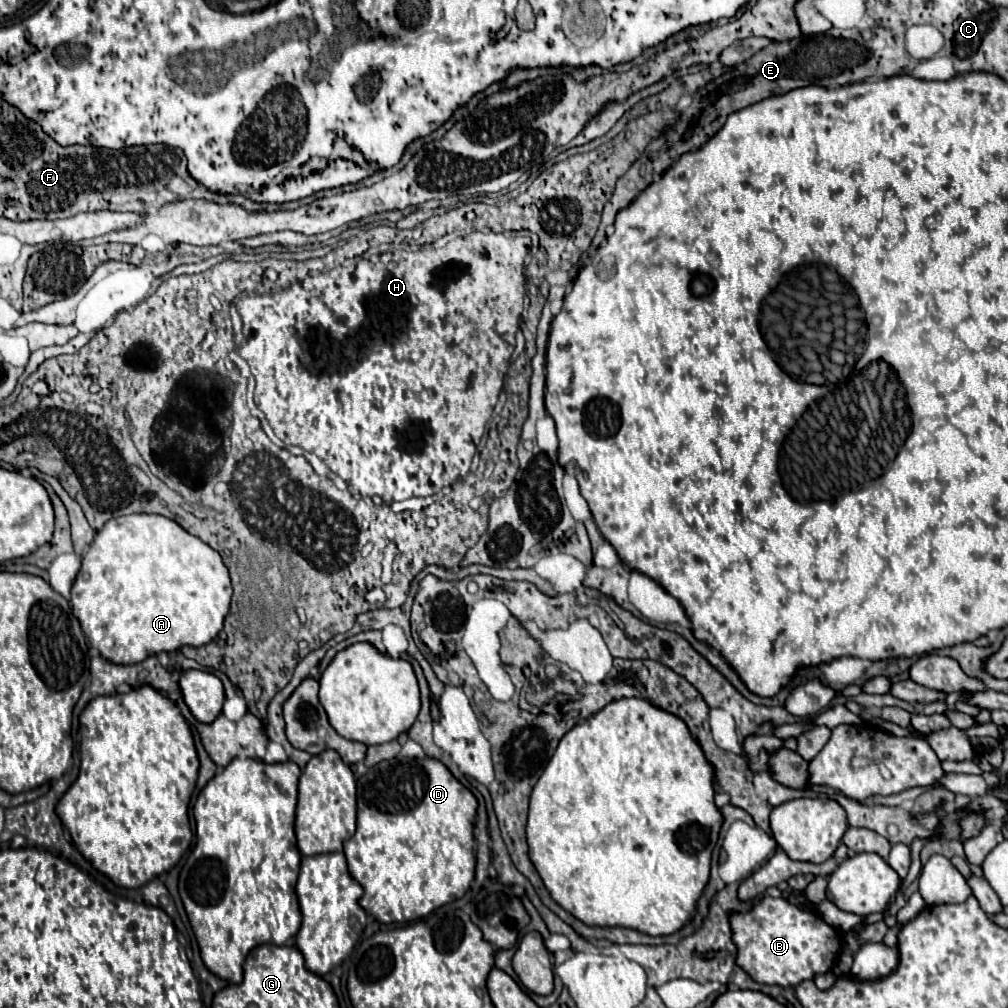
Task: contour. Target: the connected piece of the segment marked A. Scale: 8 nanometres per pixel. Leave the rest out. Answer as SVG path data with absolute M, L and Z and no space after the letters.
M129 514L107 520L83 556L81 570L71 588L71 608L89 644L113 664L137 664L159 652L209 644L223 628L229 602L231 582L219 552L171 518L159 514Z

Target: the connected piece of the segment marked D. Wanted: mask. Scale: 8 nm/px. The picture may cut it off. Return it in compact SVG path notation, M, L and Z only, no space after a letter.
M393 758L375 764L357 780L357 832L345 842L349 874L363 888L361 908L377 922L413 922L461 898L475 876L473 820L477 798L435 758Z

